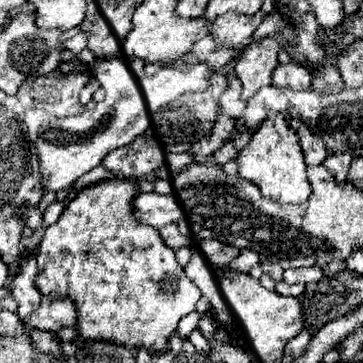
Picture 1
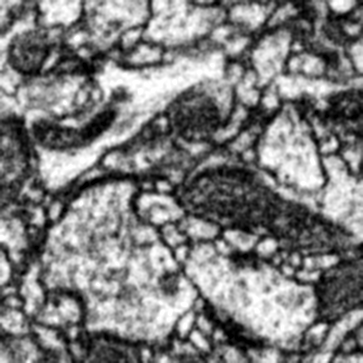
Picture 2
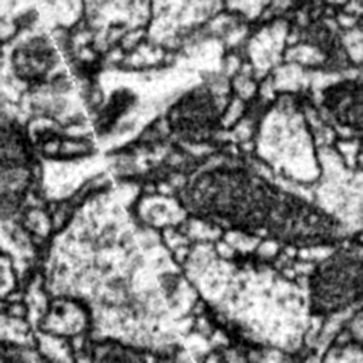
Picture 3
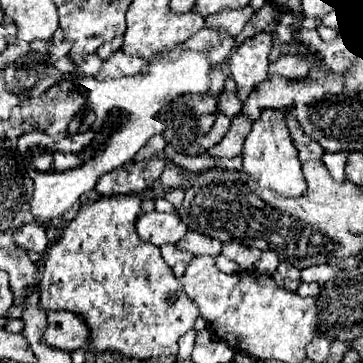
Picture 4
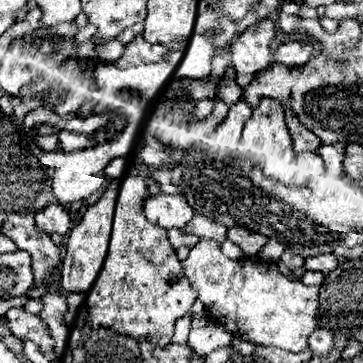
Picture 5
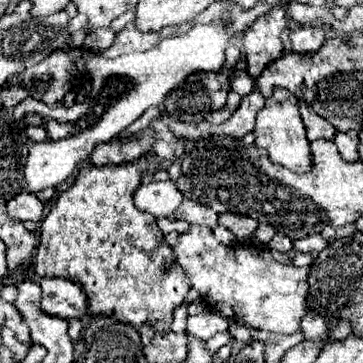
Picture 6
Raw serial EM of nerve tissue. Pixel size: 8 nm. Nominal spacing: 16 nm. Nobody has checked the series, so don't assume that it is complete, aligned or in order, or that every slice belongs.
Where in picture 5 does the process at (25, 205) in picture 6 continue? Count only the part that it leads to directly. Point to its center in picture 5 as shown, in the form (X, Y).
(55, 220)

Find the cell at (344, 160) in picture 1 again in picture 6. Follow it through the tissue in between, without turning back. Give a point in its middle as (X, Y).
(348, 142)

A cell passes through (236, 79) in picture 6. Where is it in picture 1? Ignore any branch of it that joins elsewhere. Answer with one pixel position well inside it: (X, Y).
(229, 102)

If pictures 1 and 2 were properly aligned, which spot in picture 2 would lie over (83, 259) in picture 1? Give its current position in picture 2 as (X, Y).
(86, 256)

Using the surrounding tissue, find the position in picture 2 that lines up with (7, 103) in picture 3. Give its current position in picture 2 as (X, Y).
(3, 94)

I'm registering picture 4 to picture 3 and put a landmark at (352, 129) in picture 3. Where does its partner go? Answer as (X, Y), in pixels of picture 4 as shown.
(337, 142)

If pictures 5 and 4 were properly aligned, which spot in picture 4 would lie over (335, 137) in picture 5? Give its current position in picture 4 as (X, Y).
(339, 147)

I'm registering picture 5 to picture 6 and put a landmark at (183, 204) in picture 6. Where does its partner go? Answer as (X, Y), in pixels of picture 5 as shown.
(193, 218)

